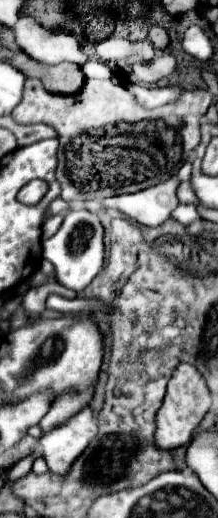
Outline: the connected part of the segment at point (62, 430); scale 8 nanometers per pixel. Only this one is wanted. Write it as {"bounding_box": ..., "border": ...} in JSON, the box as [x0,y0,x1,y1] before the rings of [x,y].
{"bounding_box":[39,408,99,476],"border":[[[83,408],[67,424],[45,434],[39,442],[49,470],[59,476],[67,476],[67,472],[71,472],[71,464],[75,464],[75,460],[97,436],[97,430],[99,428],[91,408]]]}

